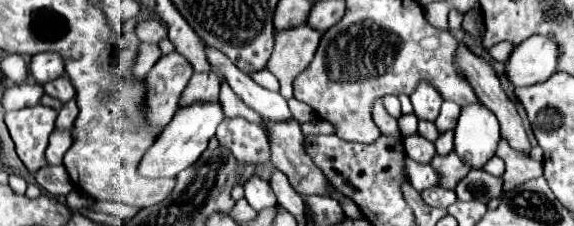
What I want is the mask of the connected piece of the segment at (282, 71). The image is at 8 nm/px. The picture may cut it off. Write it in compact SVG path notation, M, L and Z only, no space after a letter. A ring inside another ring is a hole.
M299 25L287 31L279 31L275 37L275 49L267 63L269 71L279 79L281 83L281 95L285 99L293 97L291 83L295 75L307 67L315 55L315 49L319 45L321 31L311 29L311 25Z

